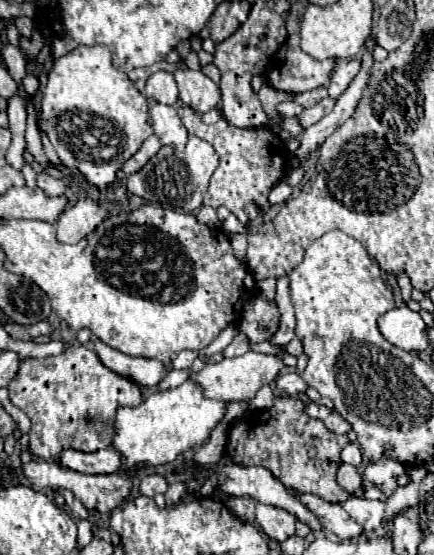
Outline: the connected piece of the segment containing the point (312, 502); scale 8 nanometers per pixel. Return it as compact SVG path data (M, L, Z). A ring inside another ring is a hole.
M304 493L296 495L308 509L312 509L318 515L322 527L336 533L340 539L354 539L364 533L364 527L358 525L338 503L328 503L316 495L304 495Z

